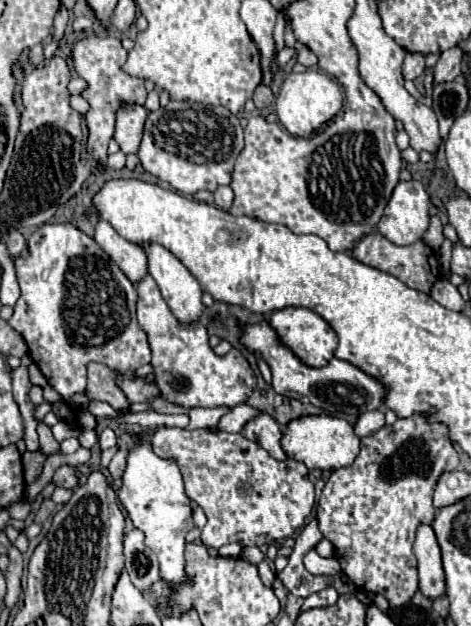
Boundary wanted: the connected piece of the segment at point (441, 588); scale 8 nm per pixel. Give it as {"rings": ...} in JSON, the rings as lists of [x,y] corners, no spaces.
{"rings":[[[420,525],[416,533],[414,553],[418,559],[418,575],[420,575],[420,591],[428,599],[438,599],[446,593],[444,571],[440,561],[440,549],[434,541],[434,531],[430,525]]]}

